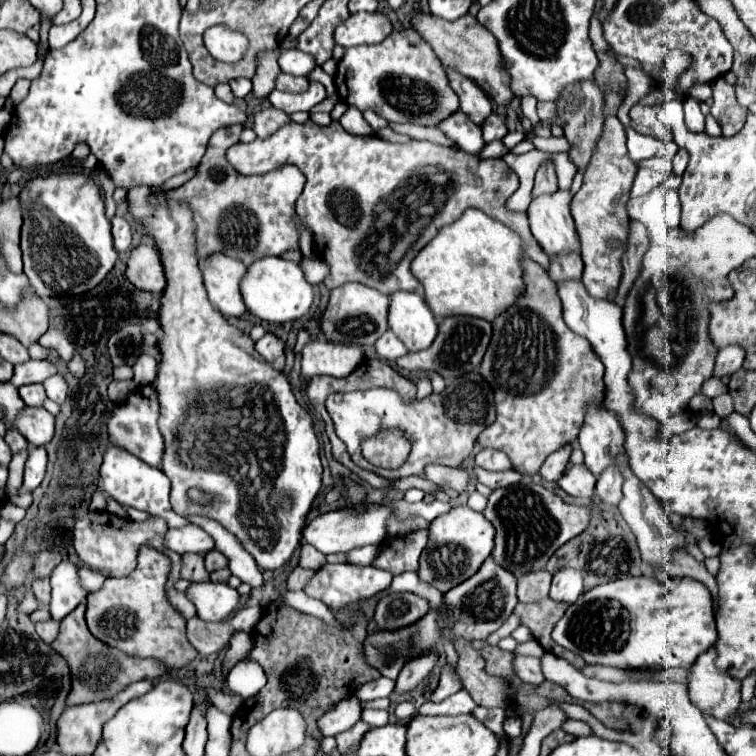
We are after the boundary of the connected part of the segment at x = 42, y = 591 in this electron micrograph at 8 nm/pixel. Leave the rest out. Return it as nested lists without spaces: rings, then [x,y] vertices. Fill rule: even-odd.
[[[48,579],[32,581],[32,593],[36,595],[36,599],[40,601],[42,607],[48,607],[48,603],[50,603],[50,583],[48,583]]]

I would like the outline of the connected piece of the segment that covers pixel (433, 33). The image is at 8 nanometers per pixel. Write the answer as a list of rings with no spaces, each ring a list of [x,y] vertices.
[[[418,11],[416,15],[412,15],[410,23],[424,37],[424,41],[430,43],[430,47],[434,49],[434,53],[438,55],[442,65],[446,65],[450,69],[456,69],[464,77],[472,79],[498,105],[508,105],[510,103],[510,99],[514,95],[508,89],[508,73],[504,73],[502,65],[500,65],[502,59],[500,59],[500,49],[498,49],[496,37],[484,25],[480,25],[476,21],[476,17],[464,15],[456,21],[444,21],[440,17],[432,17],[430,13]]]

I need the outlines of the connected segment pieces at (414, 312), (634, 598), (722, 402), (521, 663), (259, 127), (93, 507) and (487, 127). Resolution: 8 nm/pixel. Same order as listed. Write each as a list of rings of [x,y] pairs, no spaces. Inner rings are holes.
[[[408,291],[390,295],[388,325],[390,331],[396,333],[396,337],[408,347],[408,351],[428,349],[438,331],[438,323],[424,297]]]
[[[624,577],[582,593],[554,625],[552,639],[590,665],[688,669],[700,653],[716,643],[712,597],[702,583],[686,577],[678,577],[666,585],[654,577]],[[620,607],[628,613],[630,623],[620,623]]]
[[[728,393],[714,397],[714,399],[712,399],[712,405],[714,405],[714,413],[716,413],[720,419],[726,419],[730,413],[734,413],[732,397],[730,397]]]
[[[516,655],[514,671],[516,671],[516,675],[518,675],[522,681],[532,683],[532,685],[540,685],[540,683],[544,681],[542,669],[540,669],[540,659],[536,659],[536,657]]]
[[[274,107],[264,109],[264,111],[258,111],[258,113],[254,115],[254,131],[256,131],[256,135],[258,135],[260,139],[270,137],[270,135],[272,135],[276,129],[280,129],[280,125],[284,125],[284,123],[290,123],[288,113],[280,111],[280,109],[274,109]]]
[[[98,487],[94,489],[94,495],[92,495],[88,511],[106,511],[106,497],[104,497],[104,493]]]
[[[492,113],[484,125],[482,125],[482,133],[484,133],[484,141],[490,143],[494,139],[502,139],[508,133],[508,125],[506,125],[506,115],[500,113]]]

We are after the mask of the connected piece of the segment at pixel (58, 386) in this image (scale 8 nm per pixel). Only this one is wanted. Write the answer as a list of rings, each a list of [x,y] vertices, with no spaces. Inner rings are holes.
[[[52,375],[48,377],[48,381],[44,381],[44,389],[48,393],[48,399],[56,401],[56,403],[64,403],[66,395],[68,395],[68,385],[66,385],[66,379],[62,375]]]

